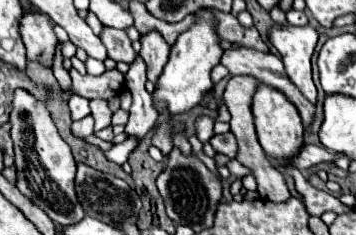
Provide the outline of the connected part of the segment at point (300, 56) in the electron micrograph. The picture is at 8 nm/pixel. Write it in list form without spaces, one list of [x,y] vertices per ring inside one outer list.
[[[273,25],[267,33],[271,45],[281,53],[289,79],[301,89],[301,93],[315,103],[317,89],[311,77],[311,55],[315,51],[319,33],[311,27],[293,25]]]

